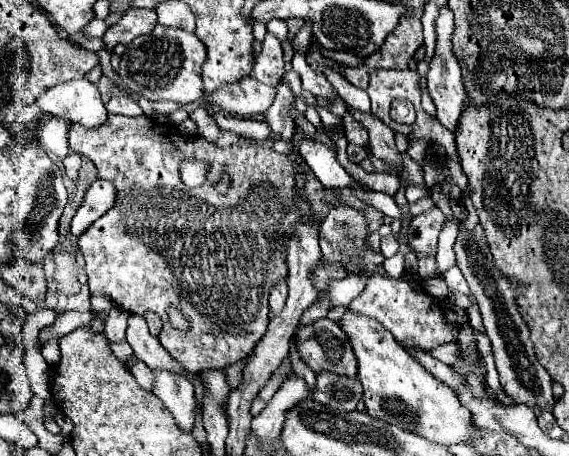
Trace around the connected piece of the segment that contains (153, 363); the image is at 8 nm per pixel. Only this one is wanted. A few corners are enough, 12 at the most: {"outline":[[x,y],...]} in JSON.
{"outline":[[131,314],[127,342],[151,370],[175,372],[203,382],[185,370],[151,336],[143,316]]}

